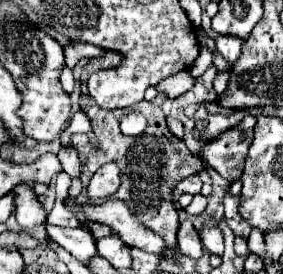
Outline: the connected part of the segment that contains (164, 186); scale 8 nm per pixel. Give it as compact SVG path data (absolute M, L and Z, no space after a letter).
M103 52L101 56L93 58L87 62L87 66L81 72L81 100L79 106L81 110L87 114L87 118L91 120L91 128L93 128L93 136L97 138L97 148L91 146L89 138L85 142L73 142L73 146L79 152L81 164L83 164L83 172L81 172L81 182L83 186L89 184L91 176L107 162L117 162L121 168L121 188L111 196L117 198L121 202L127 202L127 206L131 206L133 214L151 230L155 230L159 236L165 238L169 248L175 248L175 230L179 222L163 222L163 210L167 210L167 202L171 202L171 192L173 188L191 174L199 174L201 170L207 168L207 164L189 152L189 148L185 146L183 140L175 138L167 124L165 124L165 114L159 106L153 106L151 102L137 102L133 106L133 110L139 110L145 118L147 118L147 130L145 134L133 138L133 136L123 136L119 130L119 120L123 116L123 110L103 110L95 104L95 100L87 94L87 80L95 70L101 68L111 68L117 66L121 62L121 58L115 52Z

